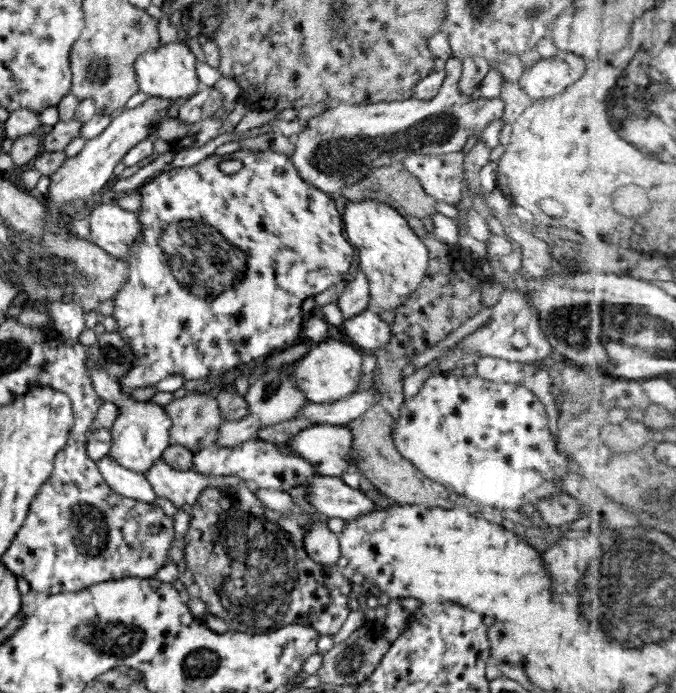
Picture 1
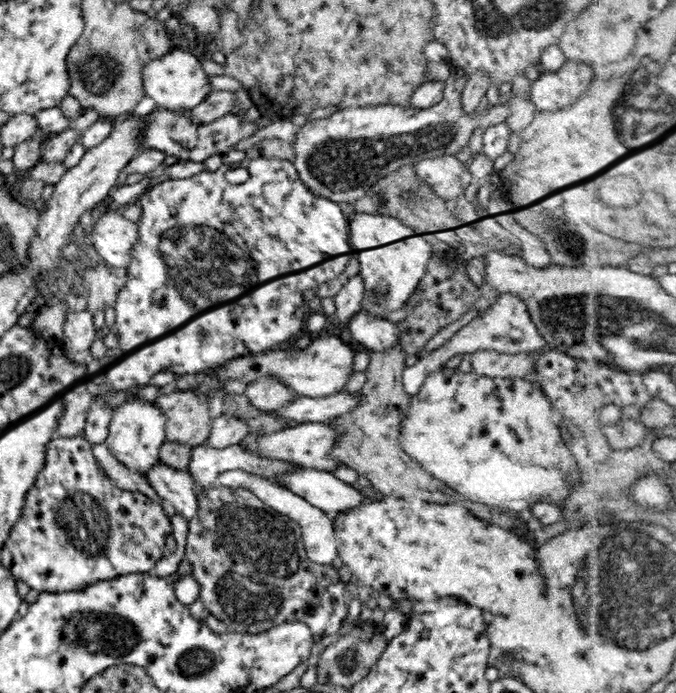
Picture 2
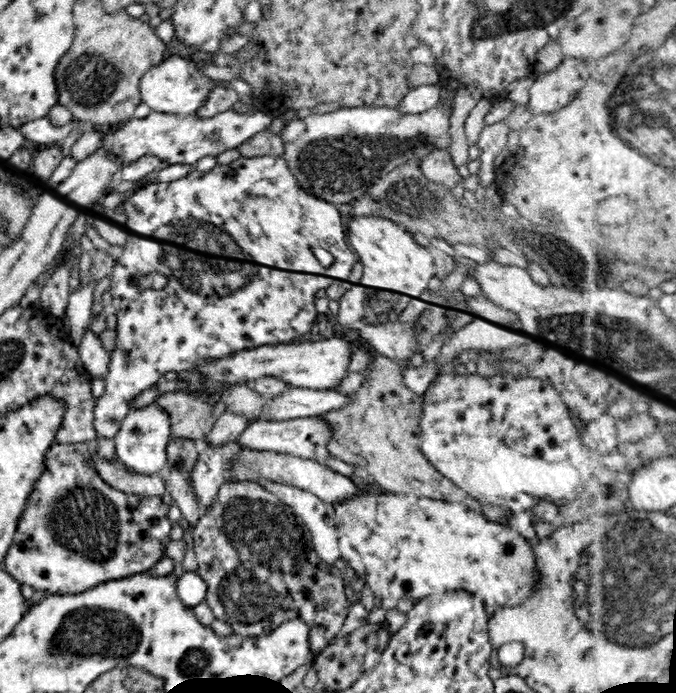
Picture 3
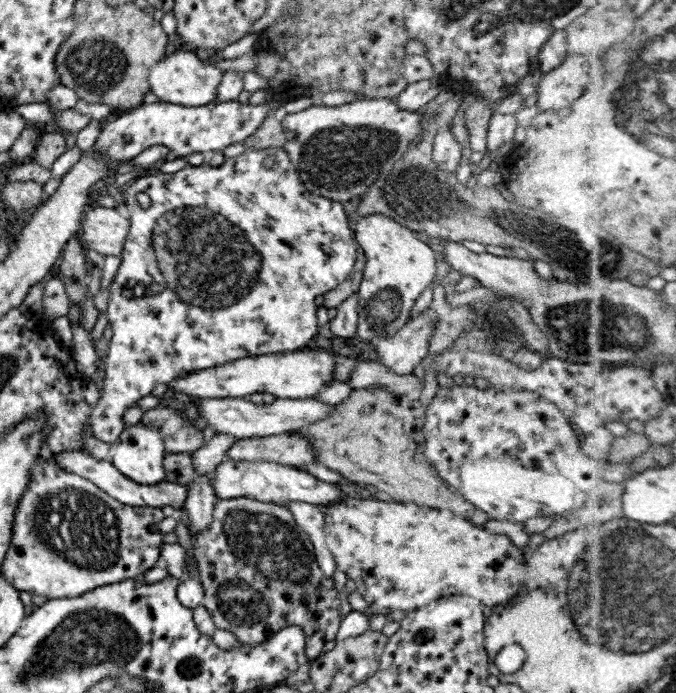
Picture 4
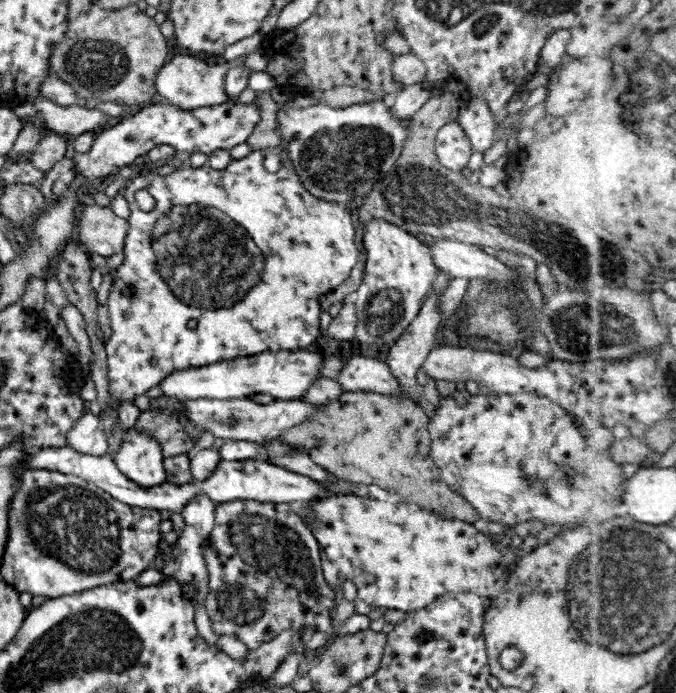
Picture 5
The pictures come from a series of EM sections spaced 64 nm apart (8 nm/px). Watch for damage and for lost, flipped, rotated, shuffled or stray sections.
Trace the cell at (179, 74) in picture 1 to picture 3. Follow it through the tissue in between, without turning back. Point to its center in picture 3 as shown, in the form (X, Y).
(173, 87)

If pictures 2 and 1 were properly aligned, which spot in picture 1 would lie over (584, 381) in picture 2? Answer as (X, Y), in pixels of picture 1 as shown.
(587, 387)

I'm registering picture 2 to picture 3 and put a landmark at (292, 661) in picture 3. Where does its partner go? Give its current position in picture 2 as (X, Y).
(289, 662)

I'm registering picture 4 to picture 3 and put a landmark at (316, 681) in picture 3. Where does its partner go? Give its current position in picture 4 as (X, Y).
(314, 685)

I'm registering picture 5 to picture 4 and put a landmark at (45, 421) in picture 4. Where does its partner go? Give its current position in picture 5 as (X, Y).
(45, 421)

